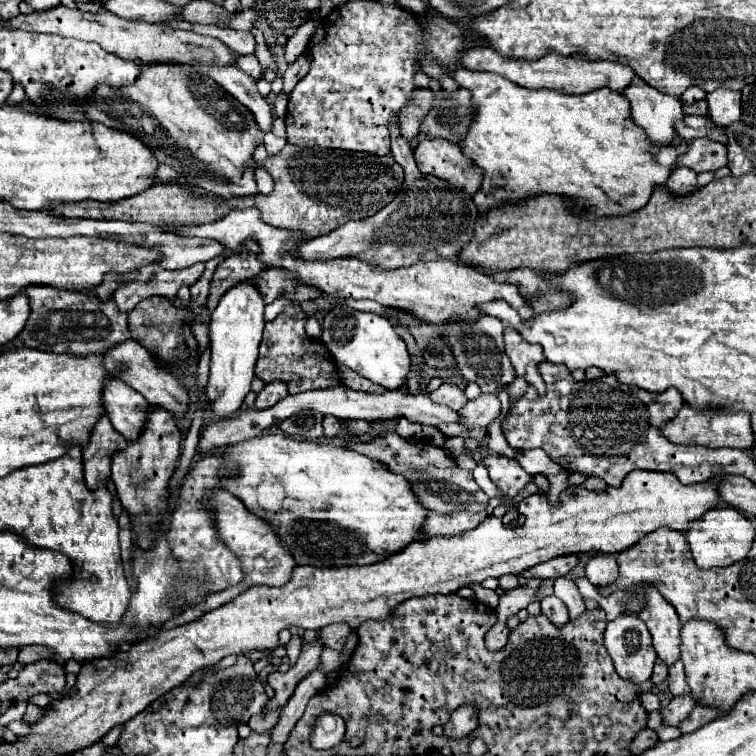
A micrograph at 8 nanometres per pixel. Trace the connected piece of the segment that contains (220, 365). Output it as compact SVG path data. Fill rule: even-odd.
M239 283L221 297L217 309L211 313L209 323L211 375L207 383L207 399L211 403L211 411L217 417L231 417L233 413L237 413L243 405L245 395L251 391L261 333L265 327L263 309L265 303L259 291L249 283Z

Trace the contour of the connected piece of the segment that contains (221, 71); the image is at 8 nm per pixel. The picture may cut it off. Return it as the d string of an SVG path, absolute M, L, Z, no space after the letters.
M193 65L193 69L201 71L203 75L217 81L227 93L231 93L239 103L243 103L249 111L253 111L255 121L263 133L269 133L273 127L273 113L271 105L265 97L257 91L257 81L249 75L243 75L239 67L207 67L207 65Z

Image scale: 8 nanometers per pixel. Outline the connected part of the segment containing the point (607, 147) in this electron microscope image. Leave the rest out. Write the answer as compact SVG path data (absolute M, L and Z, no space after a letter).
M457 67L453 79L459 87L473 93L475 117L467 137L461 141L463 153L473 159L483 171L483 193L489 193L499 201L519 201L529 195L553 193L569 201L571 211L597 217L621 217L647 205L655 187L667 183L667 175L677 167L679 155L687 151L687 141L675 135L675 143L651 151L645 131L631 119L631 105L625 95L609 89L595 89L587 95L563 95L557 91L531 91L509 83L495 73L479 73Z

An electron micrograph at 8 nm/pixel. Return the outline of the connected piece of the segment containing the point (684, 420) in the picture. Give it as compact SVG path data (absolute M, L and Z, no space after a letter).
M685 405L675 419L667 421L663 425L663 435L677 445L703 445L711 449L719 447L731 447L731 449L749 449L755 443L753 431L751 431L751 419L749 413L721 413L721 411L695 411L689 405Z

